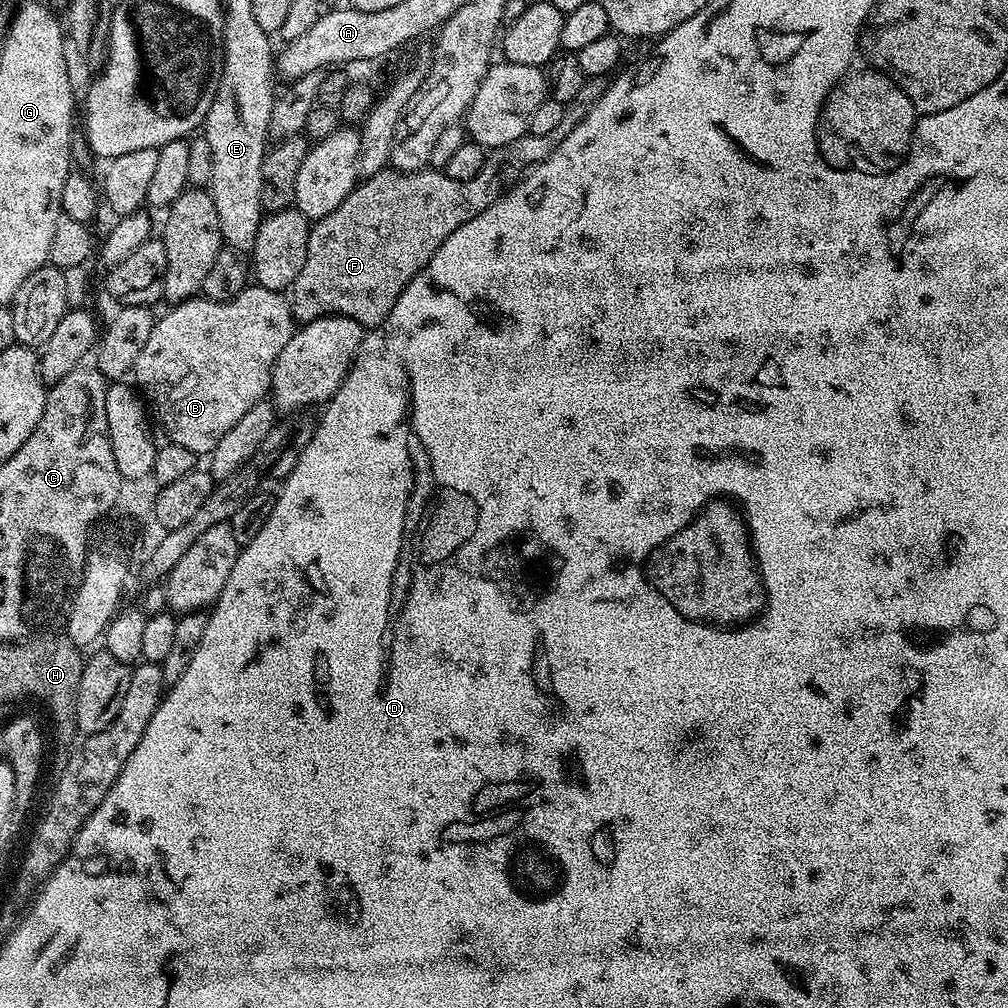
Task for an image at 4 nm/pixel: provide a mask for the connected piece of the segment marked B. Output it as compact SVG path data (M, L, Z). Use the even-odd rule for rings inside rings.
M249 286L241 290L234 298L226 302L214 302L203 298L193 298L191 300L182 300L171 305L172 308L163 317L157 319L154 330L150 330L150 339L146 341L146 346L142 346L142 354L138 354L138 362L134 362L131 375L136 376L134 381L140 396L146 401L151 415L158 423L164 427L164 432L171 443L178 446L186 446L186 450L197 454L210 454L214 446L218 446L218 441L229 432L232 427L242 419L242 414L250 410L258 401L265 399L269 395L272 387L272 371L274 362L278 362L278 354L282 354L282 346L290 342L294 331L294 321L292 318L292 306L289 297L282 292L266 290L259 286Z

